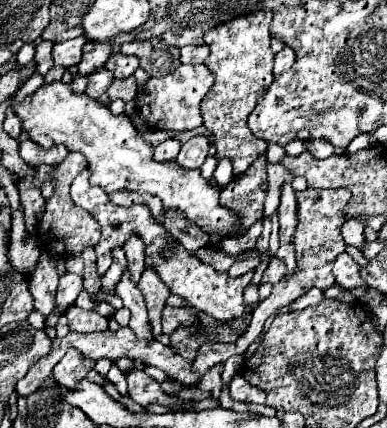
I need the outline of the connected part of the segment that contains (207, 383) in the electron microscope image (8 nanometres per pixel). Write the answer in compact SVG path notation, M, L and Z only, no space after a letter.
M215 365L215 367L211 367L211 369L203 375L203 379L201 379L201 383L199 383L199 389L209 391L213 399L219 399L221 389L223 389L221 373L223 373L223 365Z

